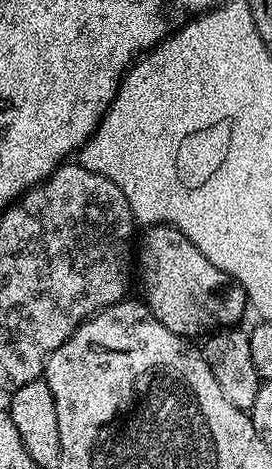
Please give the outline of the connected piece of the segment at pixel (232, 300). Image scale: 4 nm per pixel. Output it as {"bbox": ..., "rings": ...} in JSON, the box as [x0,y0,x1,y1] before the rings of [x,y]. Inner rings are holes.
{"bbox":[136,226,248,340],"rings":[[[152,226],[145,233],[136,242],[136,282],[142,285],[141,301],[168,332],[194,340],[197,334],[206,336],[241,323],[238,321],[248,310],[248,303],[239,282],[220,272],[184,232],[171,226]]]}

